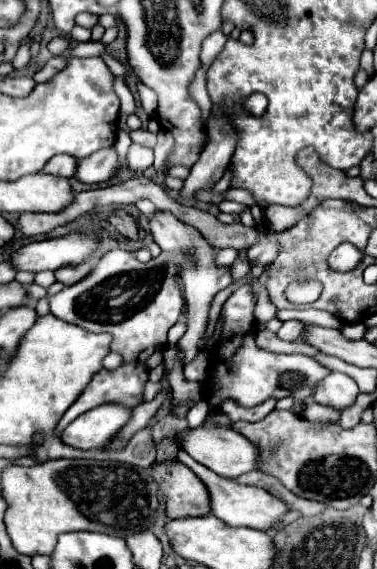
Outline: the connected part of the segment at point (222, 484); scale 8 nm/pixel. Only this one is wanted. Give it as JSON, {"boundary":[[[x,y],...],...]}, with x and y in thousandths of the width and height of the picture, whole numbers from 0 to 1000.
{"boundary":[[[475,789],[469,796],[469,808],[485,812],[491,819],[501,819],[523,840],[544,851],[554,875],[560,875],[560,903],[576,907],[581,914],[592,914],[607,924],[655,924],[655,928],[676,928],[676,931],[724,931],[729,921],[740,917],[740,910],[761,900],[761,889],[719,872],[714,865],[698,865],[698,858],[682,854],[660,854],[660,851],[634,851],[629,844],[602,844],[570,830],[560,830],[554,822],[523,815],[496,794]]]}

